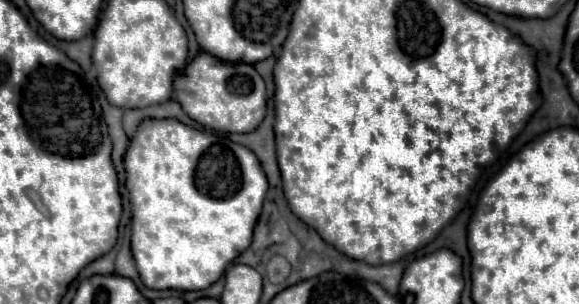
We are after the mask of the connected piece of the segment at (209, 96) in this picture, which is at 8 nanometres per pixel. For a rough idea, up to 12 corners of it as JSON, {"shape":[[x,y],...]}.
{"shape":[[199,53],[173,83],[213,131],[249,133],[267,89],[253,65]]}

